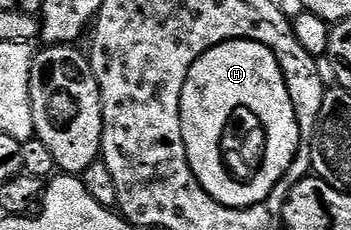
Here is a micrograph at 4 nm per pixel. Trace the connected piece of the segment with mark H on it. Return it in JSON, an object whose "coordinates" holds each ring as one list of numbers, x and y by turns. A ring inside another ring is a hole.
{"coordinates":[[230,40,221,43,202,55,193,64,181,96,181,132,185,143,186,157,194,176,200,182,202,188,214,200,221,205,226,204,256,204,258,199,267,196,267,188,279,180,279,172,287,168,287,160,291,160,291,152,295,152,295,123,299,119,293,110,293,98,289,98,289,86,285,86,285,74,281,74,281,66,277,58,263,44,252,40],[235,104,251,104,259,116,263,116,263,124,267,124,267,132,271,132,271,152,267,152,267,168,263,168,263,176,259,176,259,189,239,188,237,184,225,182,226,173,223,165,219,164,219,128,223,128,223,120,227,118,227,112]]}

